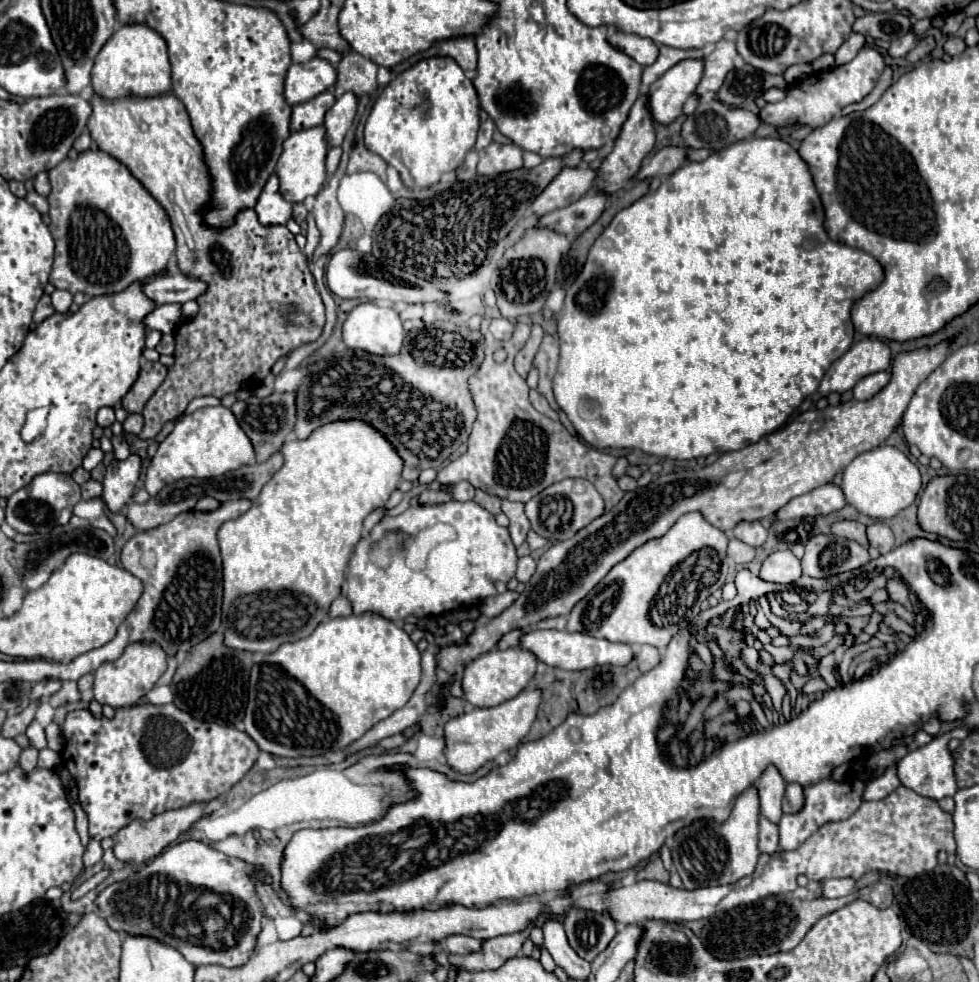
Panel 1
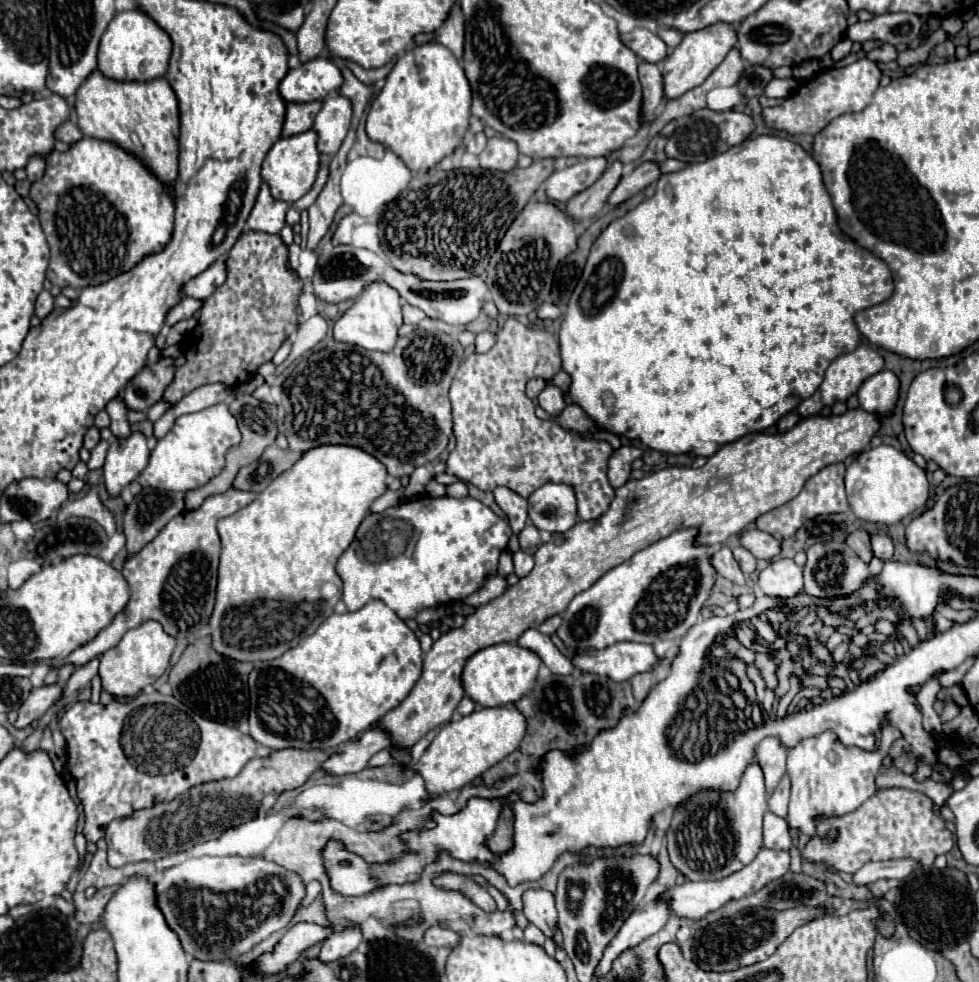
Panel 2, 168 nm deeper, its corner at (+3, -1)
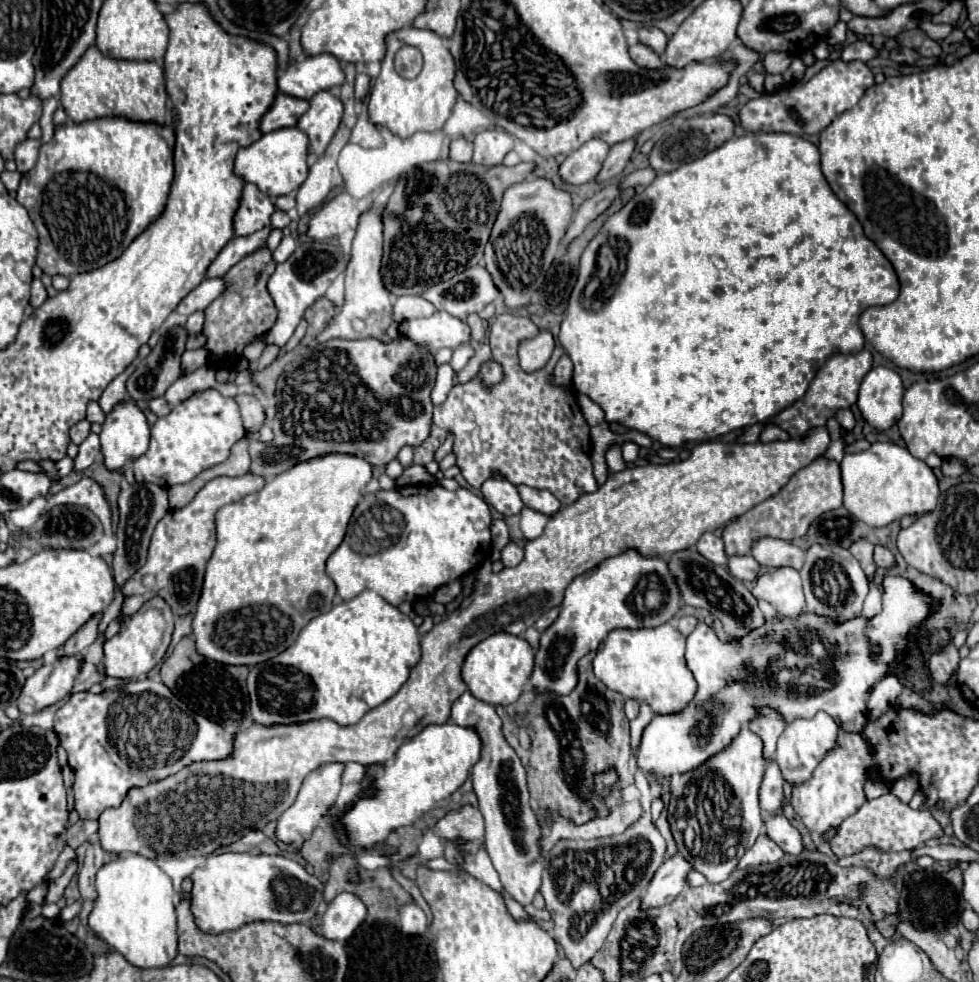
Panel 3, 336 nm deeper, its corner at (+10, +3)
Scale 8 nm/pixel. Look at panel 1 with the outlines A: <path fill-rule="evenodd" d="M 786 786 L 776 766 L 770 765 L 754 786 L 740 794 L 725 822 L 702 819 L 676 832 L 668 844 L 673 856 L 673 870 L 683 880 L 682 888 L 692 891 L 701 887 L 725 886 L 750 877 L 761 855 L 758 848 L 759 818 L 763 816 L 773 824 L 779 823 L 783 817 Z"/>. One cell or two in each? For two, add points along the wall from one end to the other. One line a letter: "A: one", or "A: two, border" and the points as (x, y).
A: two, border (754, 785), (757, 791), (760, 815)

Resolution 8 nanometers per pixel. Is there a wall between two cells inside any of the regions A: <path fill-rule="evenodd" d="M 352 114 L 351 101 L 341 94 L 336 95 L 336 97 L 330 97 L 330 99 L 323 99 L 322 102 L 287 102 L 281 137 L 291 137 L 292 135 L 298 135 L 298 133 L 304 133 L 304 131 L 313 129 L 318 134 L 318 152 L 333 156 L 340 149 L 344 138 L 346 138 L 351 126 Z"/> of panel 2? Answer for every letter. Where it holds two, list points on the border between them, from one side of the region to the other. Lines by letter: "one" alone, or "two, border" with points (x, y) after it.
A: two, border (321, 102), (321, 107), (313, 118), (313, 128)

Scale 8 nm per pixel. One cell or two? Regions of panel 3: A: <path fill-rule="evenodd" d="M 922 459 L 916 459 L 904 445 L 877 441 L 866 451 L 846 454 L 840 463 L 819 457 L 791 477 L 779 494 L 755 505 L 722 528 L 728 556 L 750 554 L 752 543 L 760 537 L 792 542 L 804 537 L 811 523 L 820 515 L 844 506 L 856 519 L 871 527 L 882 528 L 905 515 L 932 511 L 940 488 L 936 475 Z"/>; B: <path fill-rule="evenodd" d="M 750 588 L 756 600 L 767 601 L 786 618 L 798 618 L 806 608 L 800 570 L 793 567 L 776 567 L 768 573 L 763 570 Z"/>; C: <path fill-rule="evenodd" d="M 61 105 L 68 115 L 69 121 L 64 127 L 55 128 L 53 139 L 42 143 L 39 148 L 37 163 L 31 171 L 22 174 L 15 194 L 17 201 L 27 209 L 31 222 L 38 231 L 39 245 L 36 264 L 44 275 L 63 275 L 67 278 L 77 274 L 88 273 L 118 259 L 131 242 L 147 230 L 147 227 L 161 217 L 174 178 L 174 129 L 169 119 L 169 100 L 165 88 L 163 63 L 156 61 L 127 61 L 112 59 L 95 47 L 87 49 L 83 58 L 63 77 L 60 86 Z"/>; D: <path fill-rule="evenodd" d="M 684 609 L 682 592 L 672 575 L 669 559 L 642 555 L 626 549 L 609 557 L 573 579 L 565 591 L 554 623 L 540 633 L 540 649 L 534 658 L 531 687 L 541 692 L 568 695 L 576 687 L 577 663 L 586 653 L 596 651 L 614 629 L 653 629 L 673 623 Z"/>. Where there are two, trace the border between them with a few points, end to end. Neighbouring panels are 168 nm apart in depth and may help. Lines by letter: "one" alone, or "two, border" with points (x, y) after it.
A: two, border (840, 463), (841, 500), (843, 505)
B: one
C: two, border (69, 121), (77, 123), (104, 116), (118, 116), (160, 125), (168, 122)
D: one

